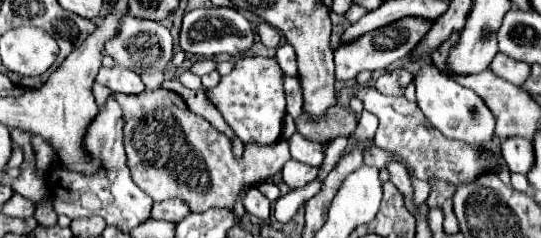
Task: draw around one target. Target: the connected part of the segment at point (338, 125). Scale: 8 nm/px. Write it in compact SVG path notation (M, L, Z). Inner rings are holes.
M335 105L321 119L313 119L302 110L295 125L296 130L308 139L318 143L328 143L339 135L351 137L357 127L357 117L351 115L347 109ZM345 113L347 113L347 123L345 123Z

